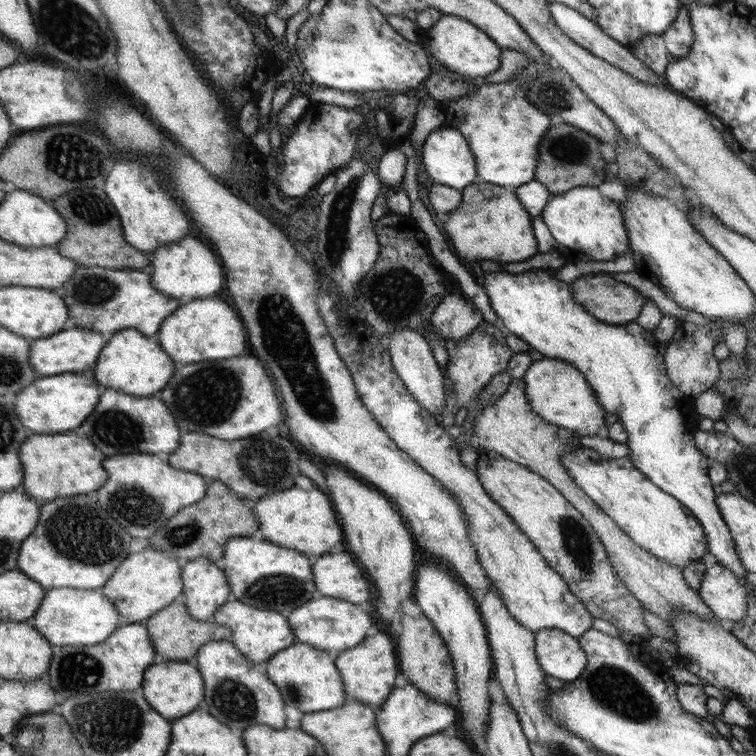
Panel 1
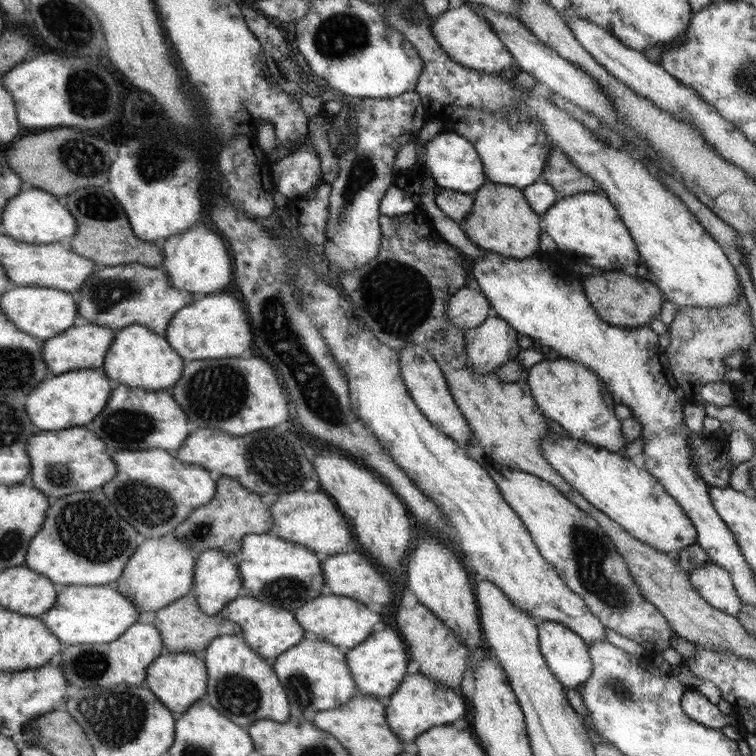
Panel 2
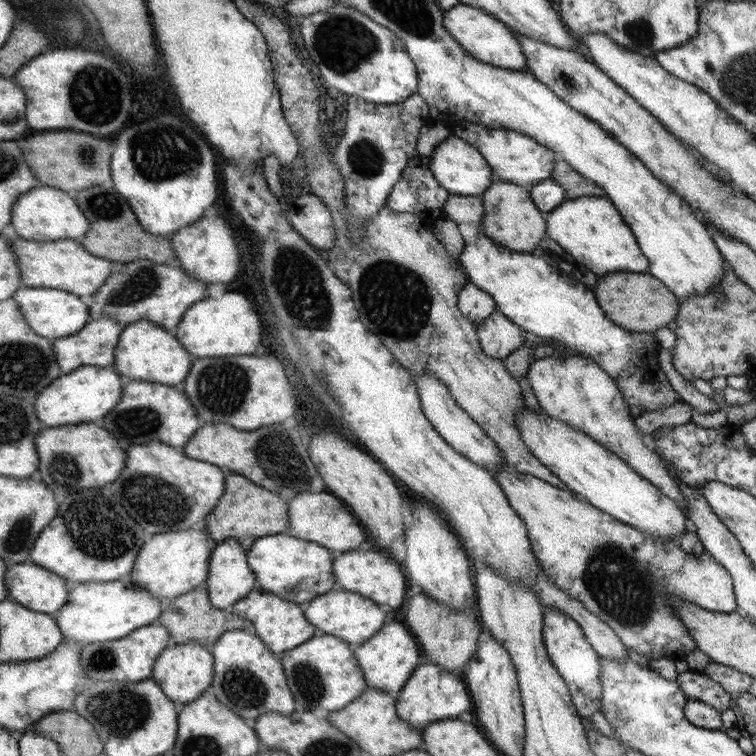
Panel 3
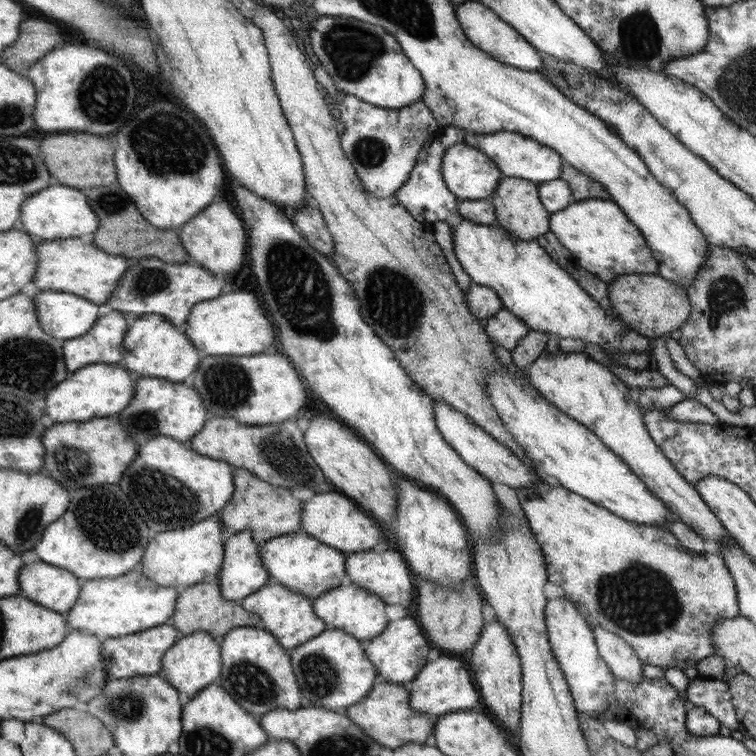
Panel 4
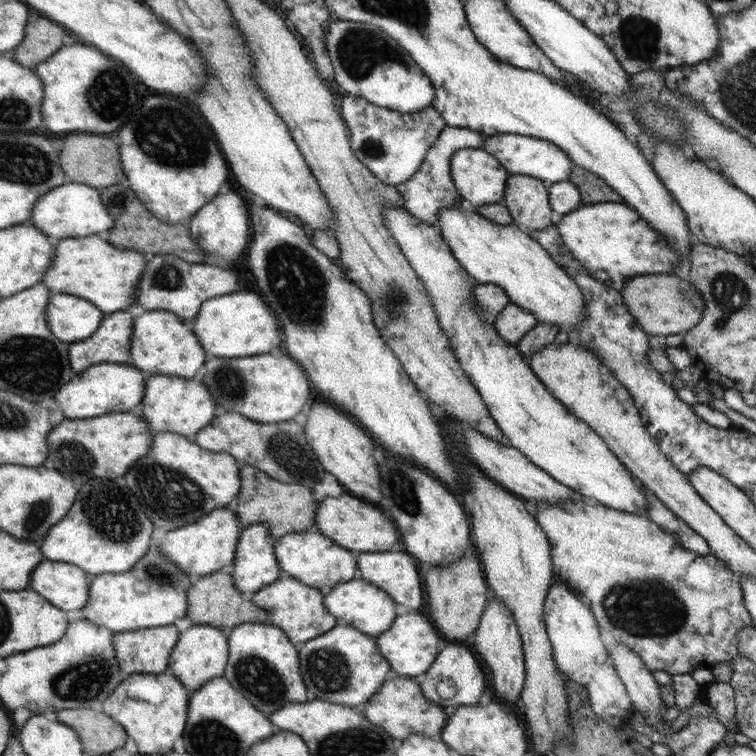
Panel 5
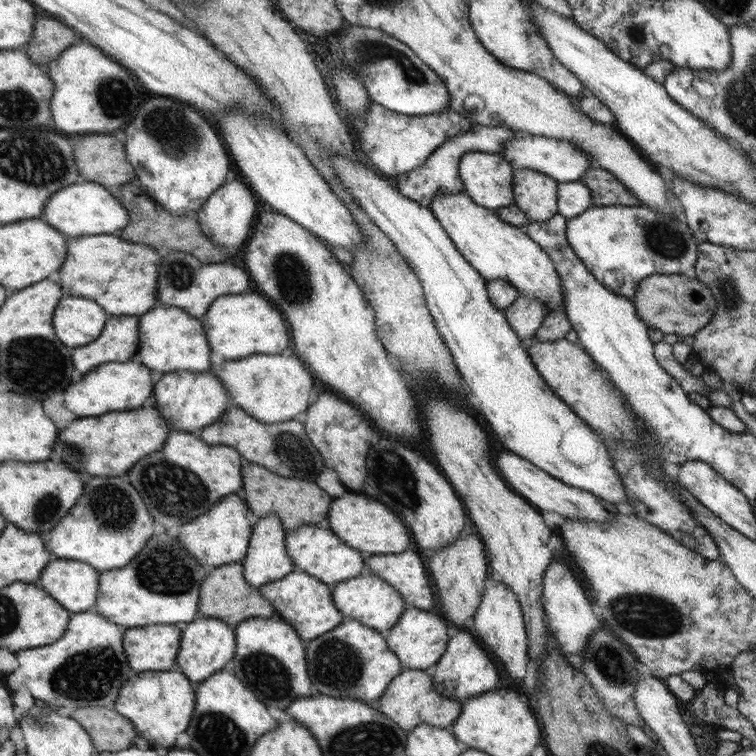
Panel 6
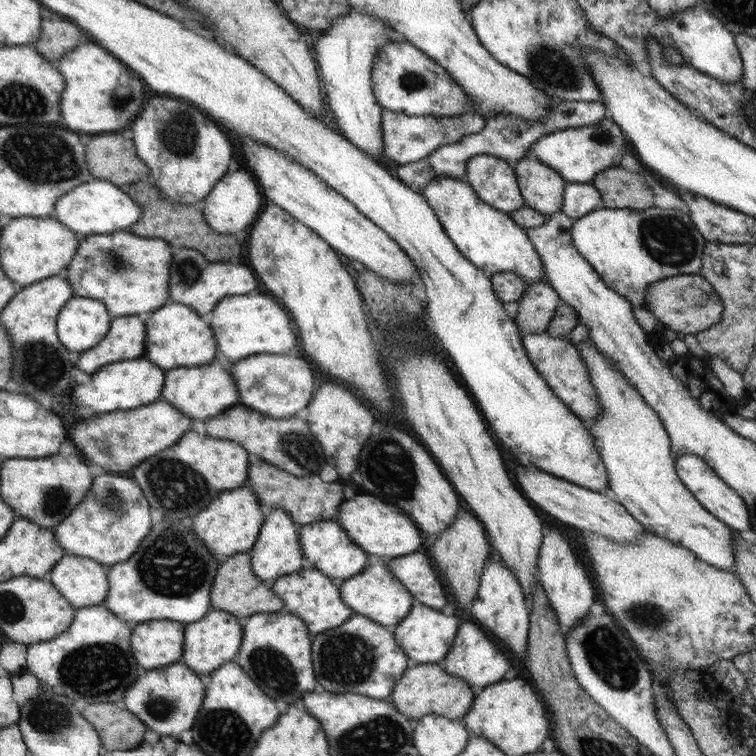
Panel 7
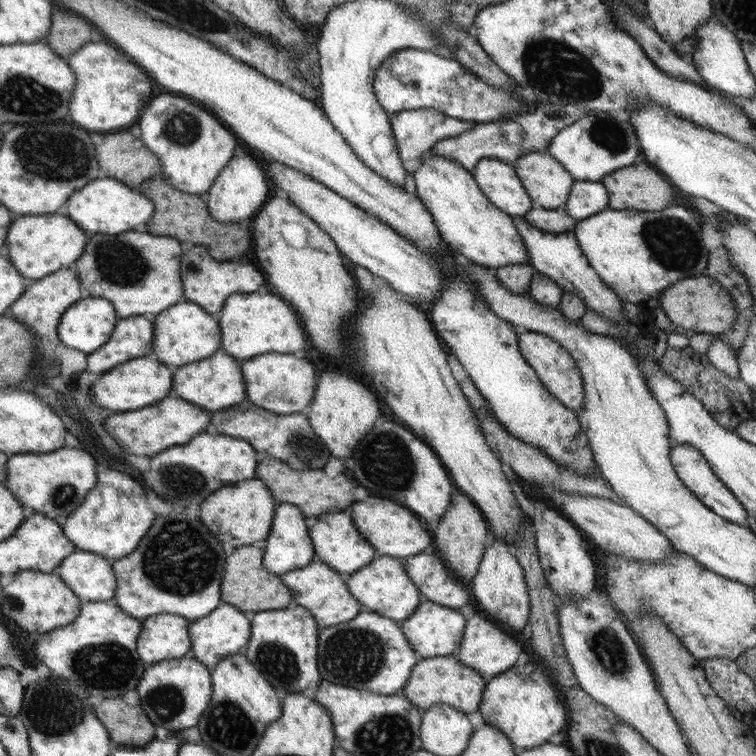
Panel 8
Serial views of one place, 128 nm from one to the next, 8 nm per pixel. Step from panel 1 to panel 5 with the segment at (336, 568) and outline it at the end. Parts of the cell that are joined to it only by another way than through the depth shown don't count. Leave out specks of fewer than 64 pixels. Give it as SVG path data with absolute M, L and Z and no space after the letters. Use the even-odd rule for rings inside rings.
M366 552L357 554L357 564L360 569L357 578L388 592L398 604L413 608L415 611L424 604L424 590L416 566L416 557L406 552Z

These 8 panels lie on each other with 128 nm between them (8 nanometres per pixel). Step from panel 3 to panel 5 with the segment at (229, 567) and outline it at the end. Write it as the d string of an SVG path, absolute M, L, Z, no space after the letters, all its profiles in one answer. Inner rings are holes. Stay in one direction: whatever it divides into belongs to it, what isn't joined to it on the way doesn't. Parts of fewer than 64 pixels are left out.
M254 524L242 531L233 569L231 574L238 591L246 595L261 591L281 578L282 569L270 526Z

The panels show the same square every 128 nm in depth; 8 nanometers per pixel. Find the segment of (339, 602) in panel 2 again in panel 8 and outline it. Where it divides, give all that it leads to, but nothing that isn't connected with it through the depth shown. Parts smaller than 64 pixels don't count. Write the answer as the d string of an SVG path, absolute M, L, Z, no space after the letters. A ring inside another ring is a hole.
M378 555L370 564L361 568L361 571L348 576L347 584L350 592L360 600L365 610L376 612L380 616L389 617L390 620L400 623L412 616L424 600L421 590L414 585L402 559L398 557Z

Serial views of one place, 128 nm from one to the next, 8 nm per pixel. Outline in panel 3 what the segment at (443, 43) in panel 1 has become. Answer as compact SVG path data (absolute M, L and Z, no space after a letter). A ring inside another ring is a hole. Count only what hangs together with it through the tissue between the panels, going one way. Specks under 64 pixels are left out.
M457 4L444 12L444 25L449 30L454 41L470 53L470 57L482 61L482 63L493 65L496 68L521 71L524 66L529 66L529 58L518 41L518 36L509 25L487 13L480 8L474 8L467 4Z

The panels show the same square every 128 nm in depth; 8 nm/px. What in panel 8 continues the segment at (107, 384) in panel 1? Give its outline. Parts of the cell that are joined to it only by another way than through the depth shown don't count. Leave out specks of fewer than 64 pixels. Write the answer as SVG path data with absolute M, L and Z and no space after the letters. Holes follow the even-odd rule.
M182 300L157 316L152 351L158 361L175 369L216 354L221 349L221 340L221 327L215 314L206 312L199 304Z

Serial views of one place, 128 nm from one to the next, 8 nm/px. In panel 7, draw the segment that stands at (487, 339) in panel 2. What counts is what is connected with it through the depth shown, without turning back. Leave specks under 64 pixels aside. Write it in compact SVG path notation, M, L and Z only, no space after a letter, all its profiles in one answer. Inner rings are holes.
M546 279L529 284L519 300L520 311L514 318L522 335L544 333L560 304L557 289Z

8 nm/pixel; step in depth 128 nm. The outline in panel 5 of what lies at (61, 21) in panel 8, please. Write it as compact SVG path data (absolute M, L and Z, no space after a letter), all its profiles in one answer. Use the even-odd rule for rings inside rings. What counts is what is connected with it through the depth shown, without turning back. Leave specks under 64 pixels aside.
M30 16L24 42L10 56L18 56L25 68L34 70L38 64L48 60L52 54L64 47L64 36L68 32L46 18Z

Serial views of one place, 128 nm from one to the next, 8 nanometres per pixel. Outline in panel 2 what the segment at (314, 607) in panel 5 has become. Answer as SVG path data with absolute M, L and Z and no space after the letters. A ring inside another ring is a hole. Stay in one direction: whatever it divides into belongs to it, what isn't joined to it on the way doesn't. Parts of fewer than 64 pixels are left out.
M245 593L228 604L224 610L219 612L219 615L225 617L226 620L232 620L236 624L240 624L242 627L241 634L249 642L250 649L261 654L262 657L266 658L266 661L276 660L278 656L290 651L290 648L294 648L301 643L302 639L308 637L300 621L289 609L268 604Z

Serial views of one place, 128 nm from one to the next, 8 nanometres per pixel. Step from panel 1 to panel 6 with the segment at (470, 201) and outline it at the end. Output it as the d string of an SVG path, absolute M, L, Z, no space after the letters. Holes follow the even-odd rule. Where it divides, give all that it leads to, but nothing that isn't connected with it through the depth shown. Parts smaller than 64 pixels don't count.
M518 169L513 174L515 202L530 222L544 222L558 214L558 182L550 176Z

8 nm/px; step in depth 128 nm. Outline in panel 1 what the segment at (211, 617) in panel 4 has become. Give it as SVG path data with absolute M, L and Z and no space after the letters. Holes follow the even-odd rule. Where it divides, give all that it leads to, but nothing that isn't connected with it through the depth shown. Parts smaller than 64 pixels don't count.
M182 598L158 611L156 615L147 620L145 627L149 629L158 658L163 661L194 662L198 651L207 643L214 640L233 640L232 628L216 624L214 620L194 620L189 615L188 607Z

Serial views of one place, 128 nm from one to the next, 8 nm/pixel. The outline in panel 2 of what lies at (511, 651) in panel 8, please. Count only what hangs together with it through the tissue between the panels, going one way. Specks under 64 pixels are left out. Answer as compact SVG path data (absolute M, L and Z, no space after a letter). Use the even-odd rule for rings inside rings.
M422 672L406 676L397 691L385 700L389 727L404 741L404 752L406 753L415 751L416 739L429 728L451 724L454 720L464 718L467 705L467 699L462 692L446 688L445 684L437 684L436 680L431 680Z

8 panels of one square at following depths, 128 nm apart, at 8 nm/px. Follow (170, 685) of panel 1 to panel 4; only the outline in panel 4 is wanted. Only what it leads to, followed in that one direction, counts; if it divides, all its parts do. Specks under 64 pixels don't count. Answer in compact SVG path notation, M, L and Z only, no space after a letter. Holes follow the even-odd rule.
M193 632L178 639L176 644L165 654L160 674L173 685L177 691L187 694L188 698L196 698L204 687L217 682L223 667L221 643L208 632Z

